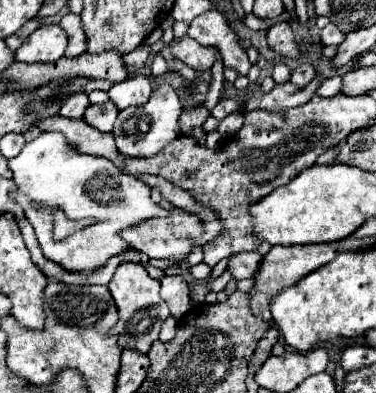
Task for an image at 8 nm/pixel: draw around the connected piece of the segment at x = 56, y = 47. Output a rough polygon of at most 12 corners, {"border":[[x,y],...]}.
{"border":[[44,24],[22,42],[16,60],[56,62],[68,36],[58,24]]}

